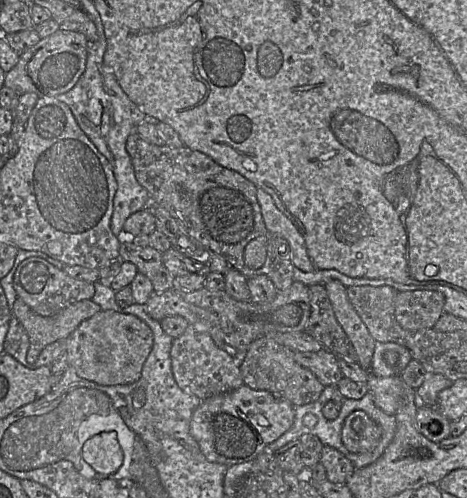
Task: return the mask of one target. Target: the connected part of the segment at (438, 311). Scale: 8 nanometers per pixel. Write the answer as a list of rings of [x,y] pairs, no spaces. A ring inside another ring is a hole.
[[[398,291],[395,317],[406,330],[431,329],[444,313],[444,303],[444,296],[437,291]]]

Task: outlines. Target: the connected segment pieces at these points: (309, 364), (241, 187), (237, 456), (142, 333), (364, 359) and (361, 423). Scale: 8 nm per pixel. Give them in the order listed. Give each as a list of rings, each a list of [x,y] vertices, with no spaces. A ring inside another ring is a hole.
[[[327,349],[317,352],[293,351],[293,358],[310,370],[324,386],[337,385],[344,377],[336,355]]]
[[[136,131],[127,138],[126,150],[131,158],[138,182],[148,191],[150,204],[165,209],[186,231],[203,245],[222,255],[230,267],[240,271],[247,279],[257,275],[268,276],[277,290],[285,290],[295,281],[295,265],[291,261],[288,242],[270,232],[263,220],[257,198],[257,186],[239,172],[224,167],[207,154],[193,150],[184,144],[181,147],[156,146],[142,139]],[[264,237],[267,257],[260,268],[250,268],[245,262],[245,246],[252,239]]]
[[[242,384],[235,390],[202,400],[193,412],[190,431],[208,461],[229,467],[253,461],[266,445],[292,427],[294,417],[295,406],[291,402]]]
[[[101,310],[84,320],[65,341],[68,363],[81,378],[113,386],[140,379],[143,365],[153,348],[154,336],[150,327],[135,315]]]
[[[330,280],[324,284],[335,317],[358,355],[358,364],[369,372],[376,340],[371,336],[348,299],[346,287],[339,280]]]
[[[363,410],[351,412],[344,420],[341,438],[352,453],[373,451],[382,437],[382,428]]]

